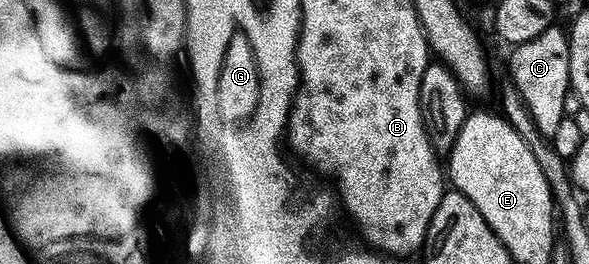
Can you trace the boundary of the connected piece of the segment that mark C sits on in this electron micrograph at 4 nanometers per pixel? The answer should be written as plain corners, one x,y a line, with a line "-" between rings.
556,25
531,43
516,46
511,57
512,82
533,113
538,130
549,139
555,138
561,123
567,119
567,99
572,92
570,36
561,29

